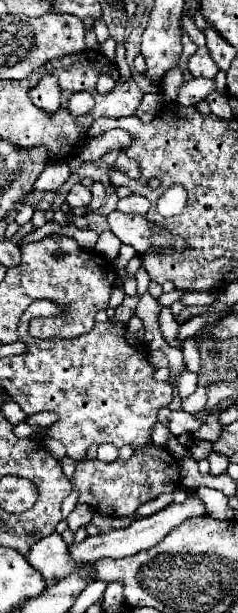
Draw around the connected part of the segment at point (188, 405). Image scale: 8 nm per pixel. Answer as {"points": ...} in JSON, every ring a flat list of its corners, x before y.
{"points":[[197,386,197,390,183,400,183,410,191,412,191,410,203,410,205,408,205,398,207,398,207,390,203,386]]}

